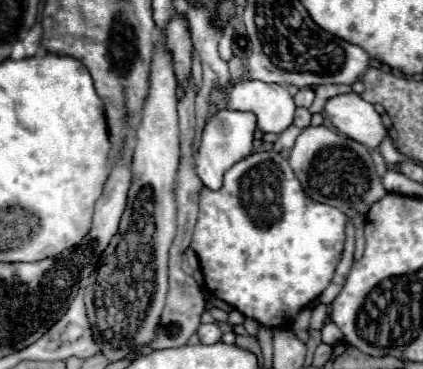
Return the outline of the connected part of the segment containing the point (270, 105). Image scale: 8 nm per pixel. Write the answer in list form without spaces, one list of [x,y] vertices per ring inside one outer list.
[[[247,81],[231,89],[229,109],[253,113],[257,117],[257,129],[263,133],[281,133],[293,123],[297,107],[287,87]]]

